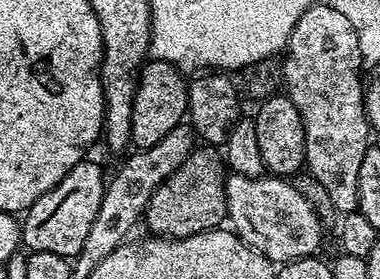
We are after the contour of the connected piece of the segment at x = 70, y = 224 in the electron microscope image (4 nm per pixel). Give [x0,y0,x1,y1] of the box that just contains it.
[22,158,106,257]

